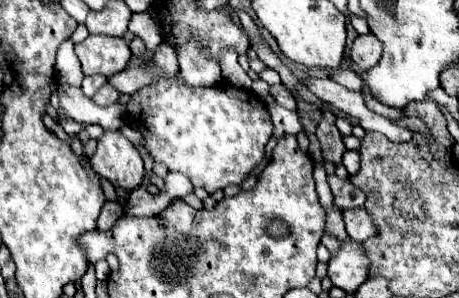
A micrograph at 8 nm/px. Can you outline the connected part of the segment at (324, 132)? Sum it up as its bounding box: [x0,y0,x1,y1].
[317,108,347,164]

